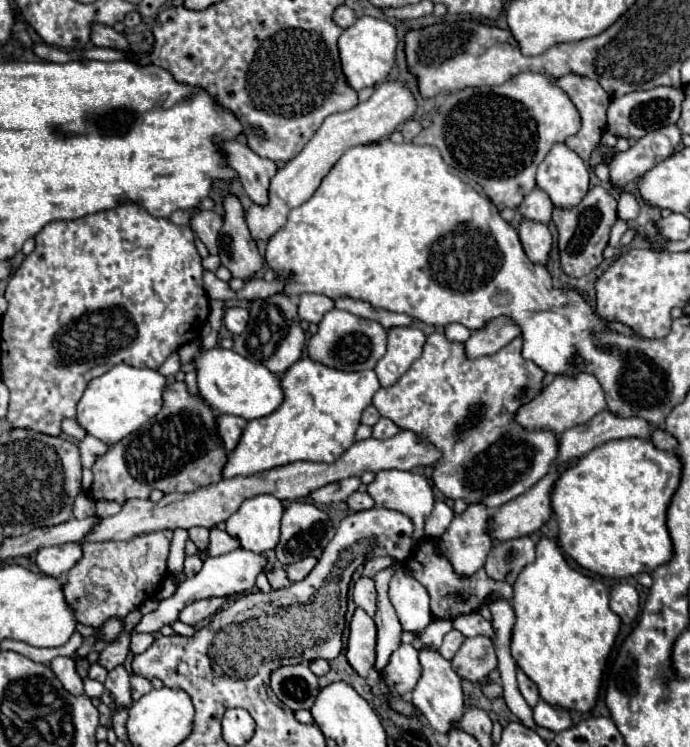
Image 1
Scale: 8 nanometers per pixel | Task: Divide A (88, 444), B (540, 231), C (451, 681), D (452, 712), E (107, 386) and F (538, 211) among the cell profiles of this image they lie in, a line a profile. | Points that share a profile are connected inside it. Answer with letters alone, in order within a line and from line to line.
A
B
C D
E
F

